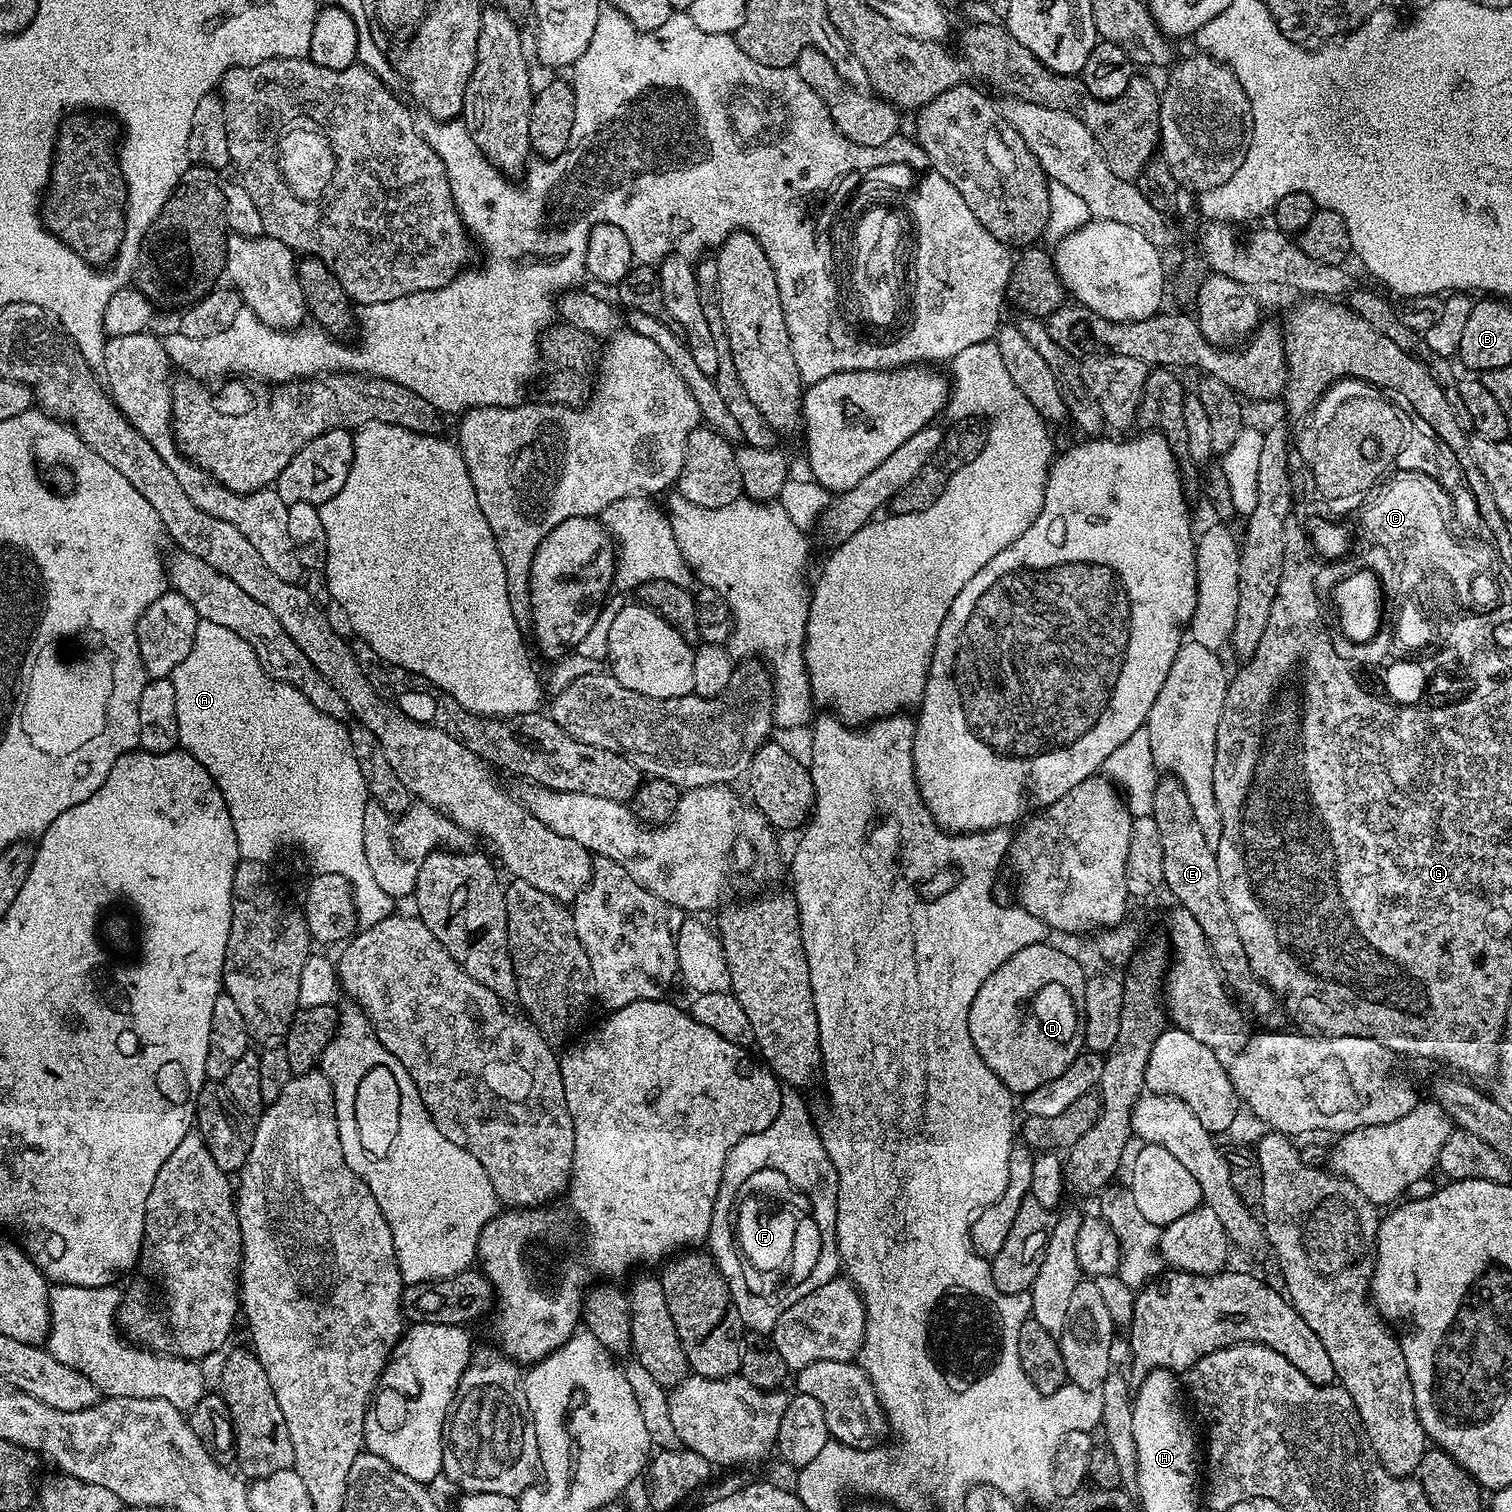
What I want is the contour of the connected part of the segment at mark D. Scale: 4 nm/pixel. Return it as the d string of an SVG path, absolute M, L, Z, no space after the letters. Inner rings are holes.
M1052 942L1026 946L1014 958L1006 958L974 994L968 1025L974 1050L990 1070L1014 1094L1026 1094L1050 1078L1058 1078L1074 1058L1085 1051L1084 1011L1086 1010L1086 971L1068 952L1055 948Z

